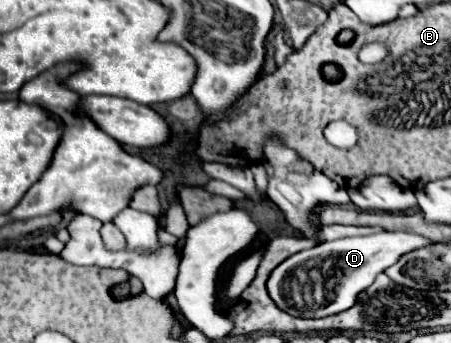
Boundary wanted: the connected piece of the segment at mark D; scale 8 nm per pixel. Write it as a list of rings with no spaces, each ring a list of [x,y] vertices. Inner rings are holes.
[[[379,232],[359,238],[341,238],[321,242],[311,250],[297,252],[279,264],[267,282],[269,296],[275,304],[297,318],[325,318],[351,308],[365,288],[375,282],[375,276],[385,272],[399,256],[435,244],[433,240],[411,232]]]

